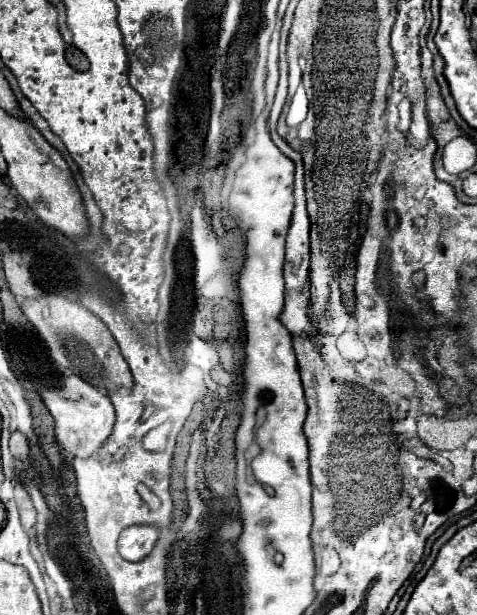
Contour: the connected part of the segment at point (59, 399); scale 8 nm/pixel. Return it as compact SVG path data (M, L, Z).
M62 374L62 386L46 388L44 392L40 392L40 396L54 418L56 440L64 452L68 452L72 456L80 456L80 458L92 456L104 444L104 440L110 436L114 418L116 418L112 402L106 394L102 394L92 384L86 384L80 376Z

